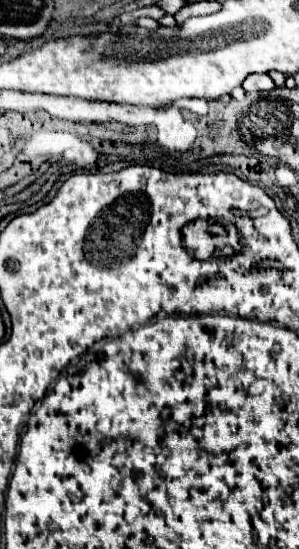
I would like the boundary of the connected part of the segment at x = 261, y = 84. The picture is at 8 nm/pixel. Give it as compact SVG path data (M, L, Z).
M248 75L246 81L242 83L242 87L246 93L268 91L268 89L274 89L274 81L270 79L270 75Z

